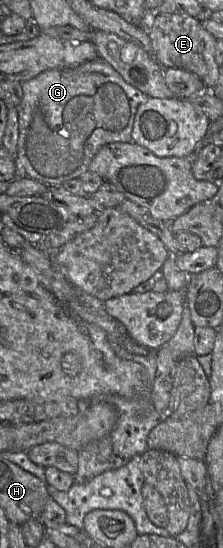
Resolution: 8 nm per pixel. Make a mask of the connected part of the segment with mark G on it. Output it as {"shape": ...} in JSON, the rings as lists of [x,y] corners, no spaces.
{"shape":[[[97,57],[72,68],[51,69],[21,83],[23,96],[18,109],[19,137],[16,162],[20,176],[47,186],[61,186],[88,171],[97,152],[106,144],[132,141],[132,129],[138,107],[149,96],[127,83],[104,59]]]}

